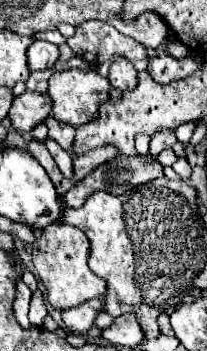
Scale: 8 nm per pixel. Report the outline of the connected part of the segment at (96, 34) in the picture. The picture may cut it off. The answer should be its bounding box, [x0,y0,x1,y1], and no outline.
[67,20,147,64]

